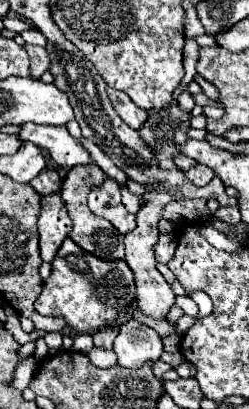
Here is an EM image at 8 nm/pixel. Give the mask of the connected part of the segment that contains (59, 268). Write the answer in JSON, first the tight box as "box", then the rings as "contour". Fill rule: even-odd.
{"box":[34,238,136,334],"contour":[[[70,238],[64,240],[56,258],[52,260],[50,278],[44,284],[42,294],[38,296],[34,308],[40,314],[62,316],[70,328],[76,332],[94,334],[104,326],[114,324],[118,312],[132,304],[136,296],[136,286],[132,280],[132,270],[124,260],[106,262],[88,252],[82,252]]]}

